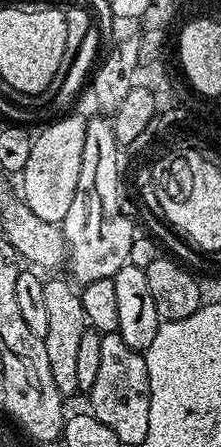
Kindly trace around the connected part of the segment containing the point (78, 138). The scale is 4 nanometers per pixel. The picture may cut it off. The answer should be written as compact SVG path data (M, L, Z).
M62 115L51 120L43 129L46 130L34 137L32 155L28 155L28 167L24 167L20 174L20 196L34 214L40 215L40 219L57 225L64 215L68 215L68 207L72 207L72 198L76 195L76 183L80 183L86 121Z

